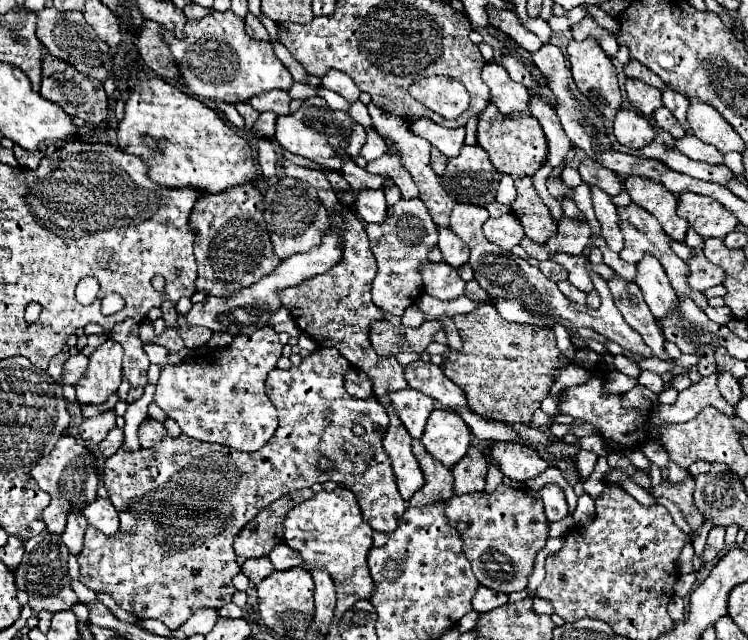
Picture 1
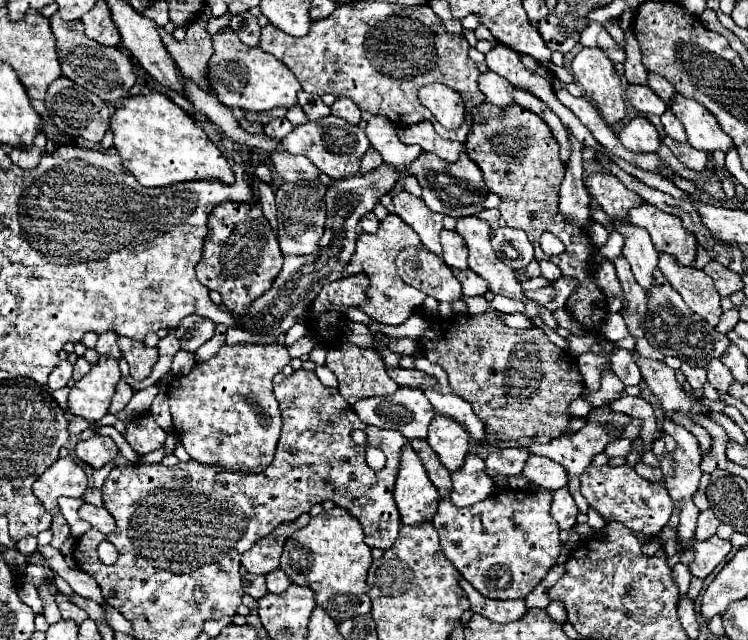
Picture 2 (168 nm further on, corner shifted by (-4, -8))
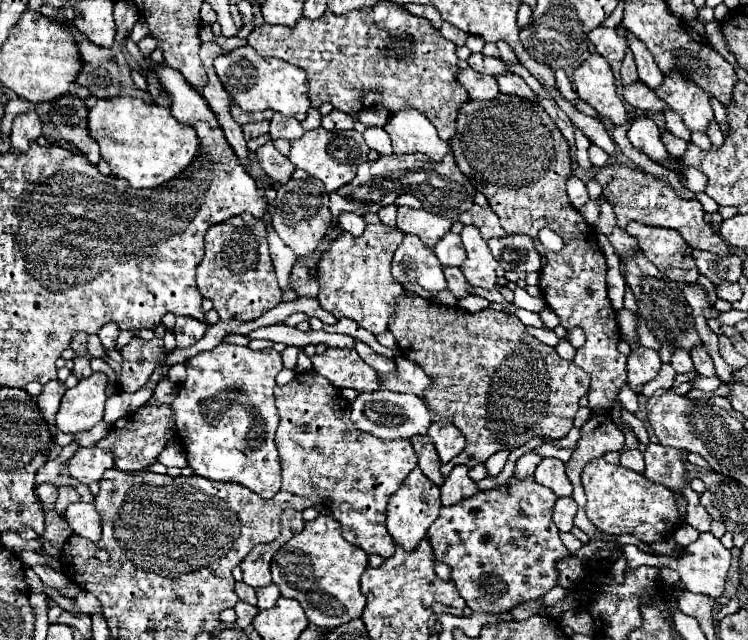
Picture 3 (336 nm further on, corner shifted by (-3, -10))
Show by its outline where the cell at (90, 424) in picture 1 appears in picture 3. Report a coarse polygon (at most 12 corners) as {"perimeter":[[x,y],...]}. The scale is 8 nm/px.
{"perimeter":[[97,446],[79,448],[69,474],[81,484],[99,482],[115,462]]}

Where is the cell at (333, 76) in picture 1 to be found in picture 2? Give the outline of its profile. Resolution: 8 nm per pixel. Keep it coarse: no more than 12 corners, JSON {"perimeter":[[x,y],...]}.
{"perimeter":[[336,98],[332,114],[348,124],[360,122],[360,110],[350,98]]}

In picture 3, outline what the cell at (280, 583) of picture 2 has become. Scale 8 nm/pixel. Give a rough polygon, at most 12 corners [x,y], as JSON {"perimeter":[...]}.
{"perimeter":[[279,586],[257,588],[257,608],[267,610],[277,602]]}

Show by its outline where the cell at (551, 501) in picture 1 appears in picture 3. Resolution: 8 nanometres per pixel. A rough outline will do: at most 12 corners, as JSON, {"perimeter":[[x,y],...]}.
{"perimeter":[[557,498],[553,522],[561,532],[571,532],[577,504]]}

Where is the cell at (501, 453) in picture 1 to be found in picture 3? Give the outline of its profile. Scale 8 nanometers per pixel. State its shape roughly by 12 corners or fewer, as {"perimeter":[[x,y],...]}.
{"perimeter":[[543,458],[535,482],[557,496],[571,496],[561,460]]}

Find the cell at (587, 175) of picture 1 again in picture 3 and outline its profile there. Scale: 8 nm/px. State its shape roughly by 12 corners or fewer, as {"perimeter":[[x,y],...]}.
{"perimeter":[[621,164],[595,180],[619,228],[675,228],[693,248],[727,256],[699,200]]}

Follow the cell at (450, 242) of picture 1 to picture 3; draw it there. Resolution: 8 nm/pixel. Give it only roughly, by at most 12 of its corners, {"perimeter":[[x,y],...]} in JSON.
{"perimeter":[[447,232],[435,246],[443,266],[461,266],[461,236]]}

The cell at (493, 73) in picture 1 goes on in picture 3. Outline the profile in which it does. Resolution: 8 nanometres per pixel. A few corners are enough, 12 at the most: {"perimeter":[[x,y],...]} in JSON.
{"perimeter":[[461,70],[457,80],[475,100],[495,100],[499,84],[493,76]]}

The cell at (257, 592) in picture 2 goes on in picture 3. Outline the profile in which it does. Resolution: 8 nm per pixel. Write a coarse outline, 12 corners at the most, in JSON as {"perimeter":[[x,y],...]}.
{"perimeter":[[235,584],[235,592],[243,602],[255,604],[257,590],[245,584]]}

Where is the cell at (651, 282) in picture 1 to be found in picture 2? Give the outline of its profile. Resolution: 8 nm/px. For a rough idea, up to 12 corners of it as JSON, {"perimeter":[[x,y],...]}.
{"perimeter":[[616,224],[622,256],[636,282],[648,290],[658,254],[648,232]]}

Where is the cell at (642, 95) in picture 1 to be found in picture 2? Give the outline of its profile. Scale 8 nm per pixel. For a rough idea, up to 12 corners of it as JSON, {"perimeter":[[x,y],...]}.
{"perimeter":[[628,86],[628,102],[662,116],[668,106],[648,86]]}

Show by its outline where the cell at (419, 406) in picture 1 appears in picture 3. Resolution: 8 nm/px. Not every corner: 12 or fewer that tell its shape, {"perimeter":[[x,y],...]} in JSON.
{"perimeter":[[391,390],[365,392],[351,422],[377,438],[427,434],[423,398]]}

